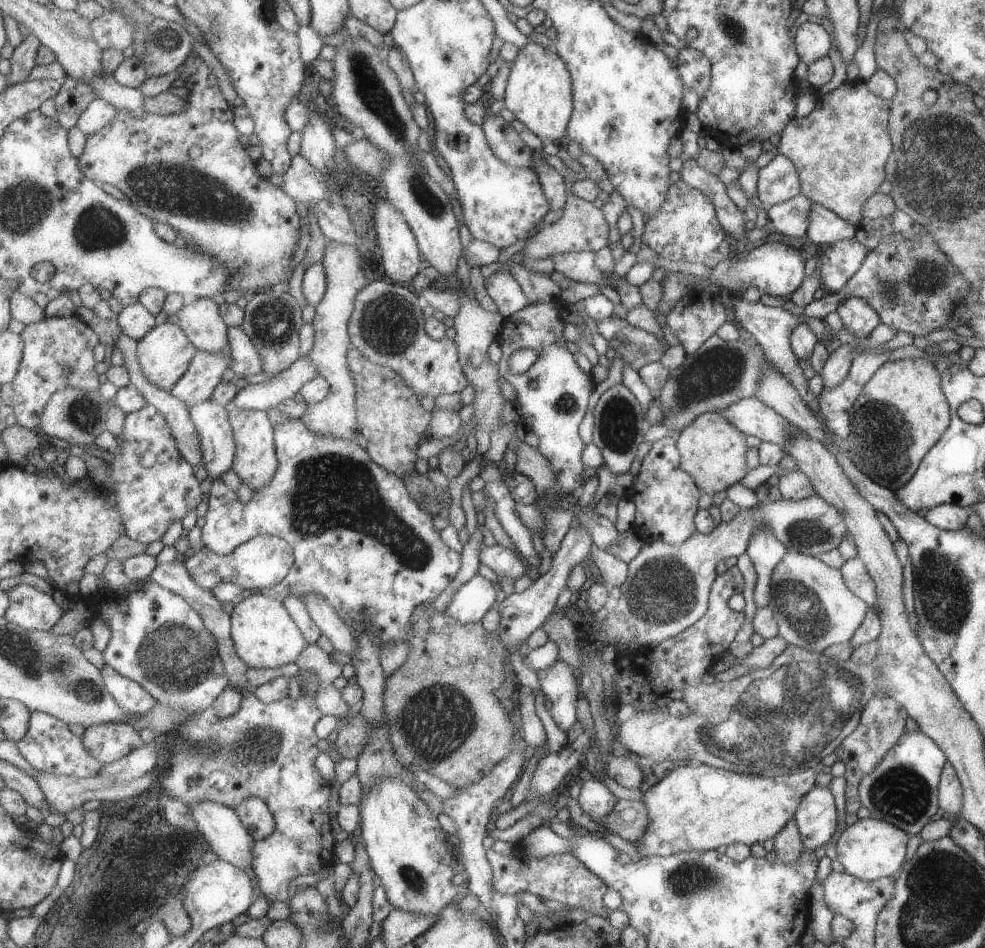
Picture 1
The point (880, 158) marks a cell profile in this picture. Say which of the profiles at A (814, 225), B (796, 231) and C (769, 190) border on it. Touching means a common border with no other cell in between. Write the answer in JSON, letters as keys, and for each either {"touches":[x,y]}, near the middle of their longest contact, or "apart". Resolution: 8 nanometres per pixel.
{"A":{"touches":[833,212]},"B":{"touches":[806,196]},"C":{"touches":[794,168]}}

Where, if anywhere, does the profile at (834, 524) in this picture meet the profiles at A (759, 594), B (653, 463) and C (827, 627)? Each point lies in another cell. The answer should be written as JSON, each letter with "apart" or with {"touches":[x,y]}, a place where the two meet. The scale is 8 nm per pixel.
{"A":{"touches":[772,535]},"B":{"touches":[670,543]},"C":{"touches":[801,553]}}

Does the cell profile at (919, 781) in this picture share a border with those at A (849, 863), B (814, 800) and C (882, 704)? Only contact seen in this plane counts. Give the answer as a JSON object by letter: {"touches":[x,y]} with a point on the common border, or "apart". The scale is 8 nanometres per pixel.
{"A":{"touches":[891,824]},"B":"apart","C":{"touches":[874,767]}}

